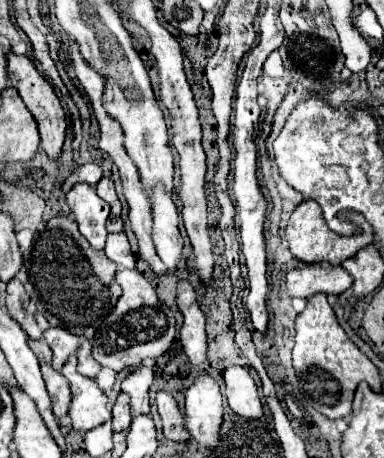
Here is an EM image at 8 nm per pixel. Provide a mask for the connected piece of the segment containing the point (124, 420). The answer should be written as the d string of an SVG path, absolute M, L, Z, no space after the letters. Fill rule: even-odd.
M120 392L114 408L112 408L112 430L114 432L126 432L132 424L132 416L130 416L130 406L128 406L128 396L124 392Z

